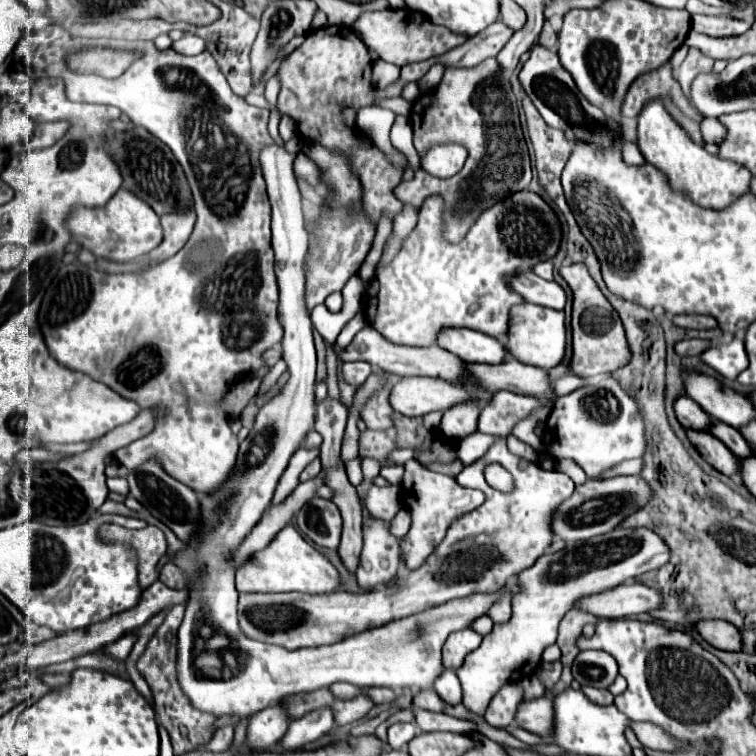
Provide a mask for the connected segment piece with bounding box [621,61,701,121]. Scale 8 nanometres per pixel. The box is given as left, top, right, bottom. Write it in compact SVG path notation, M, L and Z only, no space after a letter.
M667 61L665 65L661 65L659 69L655 71L649 71L649 73L643 73L639 75L631 87L627 89L627 95L625 95L625 101L621 105L621 115L623 117L637 117L643 103L647 103L649 99L655 99L655 97L665 97L669 95L677 107L683 109L685 115L701 121L701 117L689 107L685 95L681 93L681 87L679 83L673 79L673 73L671 73L671 63Z

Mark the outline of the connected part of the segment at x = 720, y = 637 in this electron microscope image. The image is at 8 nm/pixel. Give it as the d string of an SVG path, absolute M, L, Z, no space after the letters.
M705 621L697 625L701 637L721 651L741 651L743 637L739 629L727 621Z

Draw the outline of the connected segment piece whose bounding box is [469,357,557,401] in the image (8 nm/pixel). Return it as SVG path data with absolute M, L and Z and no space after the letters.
M509 357L505 363L501 363L501 367L471 367L469 363L469 371L473 371L473 375L477 375L477 379L481 379L481 383L485 383L485 387L489 387L493 393L507 389L515 395L547 401L557 399L549 373L541 367L525 365L515 357Z

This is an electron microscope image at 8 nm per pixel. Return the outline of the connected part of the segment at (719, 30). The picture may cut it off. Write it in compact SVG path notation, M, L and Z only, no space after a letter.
M693 15L691 17L691 27L695 31L701 31L705 35L713 35L713 37L729 37L729 35L741 35L745 33L751 23L743 21L743 19L735 19L729 15Z

